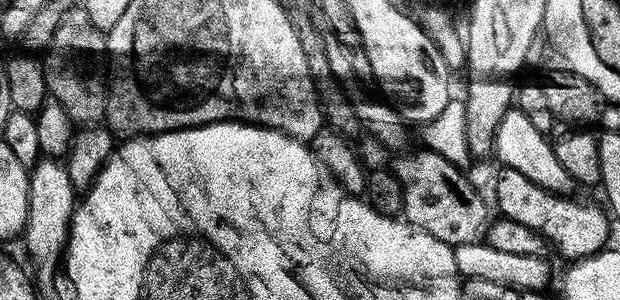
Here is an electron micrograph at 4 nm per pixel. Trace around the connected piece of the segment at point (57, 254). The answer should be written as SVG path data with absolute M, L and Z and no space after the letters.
M42 158L29 169L29 205L27 206L27 222L23 229L23 241L33 264L37 267L37 276L43 283L49 284L53 275L59 272L63 260L65 245L69 239L69 223L73 221L73 210L79 203L78 189L73 187L64 163L57 158Z

